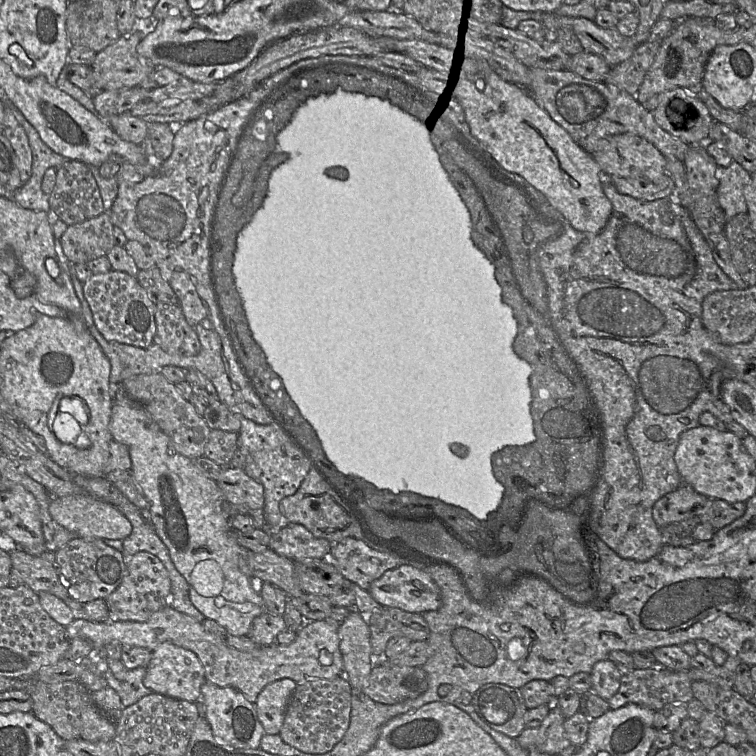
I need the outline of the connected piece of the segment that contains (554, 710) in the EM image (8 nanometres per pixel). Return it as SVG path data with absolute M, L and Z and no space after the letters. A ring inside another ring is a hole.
M551 697L546 704L549 708L547 716L536 728L525 728L516 738L523 749L537 749L550 755L559 755L566 748L568 740L563 726L563 717L558 704L557 697Z

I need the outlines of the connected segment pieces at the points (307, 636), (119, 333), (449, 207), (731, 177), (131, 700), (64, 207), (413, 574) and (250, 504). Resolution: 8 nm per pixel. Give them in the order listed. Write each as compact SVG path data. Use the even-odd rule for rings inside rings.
M169 605L145 621L92 622L75 618L65 629L69 640L77 637L85 638L93 645L94 652L112 642L118 642L122 646L146 648L150 651L164 642L171 642L196 654L204 667L206 681L220 687L232 687L242 692L253 704L266 685L280 679L289 678L296 683L302 683L343 675L338 626L326 619L306 621L297 632L296 639L288 645L274 643L251 651L241 651L224 644L208 632L201 622L176 611Z
M113 269L106 273L93 274L83 283L83 293L97 329L107 340L141 348L154 343L156 304L150 300L137 278Z
M337 90L332 95L319 96L308 100L297 111L292 123L279 134L278 146L281 151L290 154L290 160L272 172L268 192L261 208L238 238L238 248L233 266L237 290L243 300L254 338L263 348L269 364L283 379L287 391L298 405L302 415L317 432L327 457L339 471L365 479L382 489L393 492L411 491L436 498L463 508L478 519L484 519L489 512L497 507L502 497L502 486L495 480L491 471L491 455L504 446L524 445L532 442L535 438L529 411L531 392L528 379L531 374L531 367L527 362L519 359L513 352L512 343L516 334L516 321L513 317L512 309L501 301L501 289L495 280L493 265L472 243L469 211L440 163L438 153L431 140L430 132L427 129L427 124L379 98ZM328 167L345 168L349 172L349 178L347 180L339 180L327 177L324 171Z
M736 161L728 167L717 167L717 200L727 221L738 214L747 213L748 205L744 189L751 176L752 174Z
M143 667L128 670L126 679L123 681L118 680L110 669L104 673L108 686L114 689L121 698L123 708L135 704L144 696L152 693L152 691L143 684L145 675L146 668Z
M66 160L57 168L56 184L49 205L68 226L105 212L98 184L87 164Z
M411 565L386 571L367 590L380 606L406 612L421 614L441 606L437 585L428 574Z
M225 467L216 482L231 505L243 506L249 509L263 508L263 486L249 477L244 469Z

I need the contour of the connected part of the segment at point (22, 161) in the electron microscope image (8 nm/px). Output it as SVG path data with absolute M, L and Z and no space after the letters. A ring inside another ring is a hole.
M5 106L2 134L10 141L17 155L20 178L22 183L25 183L32 174L32 150L24 128L8 106Z

